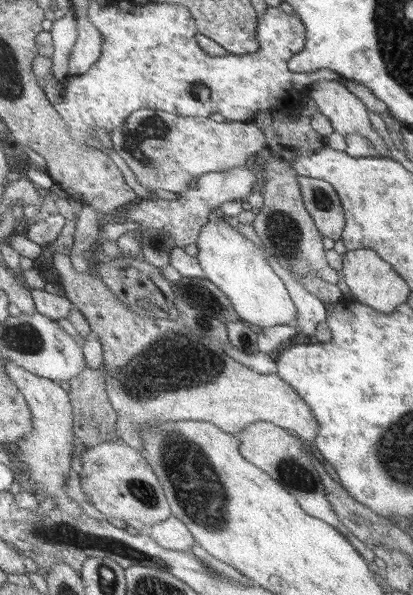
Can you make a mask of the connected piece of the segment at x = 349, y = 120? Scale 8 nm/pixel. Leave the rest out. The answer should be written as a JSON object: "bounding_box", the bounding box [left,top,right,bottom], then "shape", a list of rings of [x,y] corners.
{"bounding_box":[308,80,391,157],"shape":[[[319,80],[310,86],[308,97],[313,98],[319,105],[321,113],[323,113],[329,120],[331,120],[334,130],[343,137],[351,136],[352,134],[360,134],[364,136],[372,146],[374,153],[373,157],[390,157],[391,150],[387,148],[385,140],[379,136],[379,132],[373,128],[369,112],[367,112],[367,105],[353,94],[341,81],[337,80]]]}

